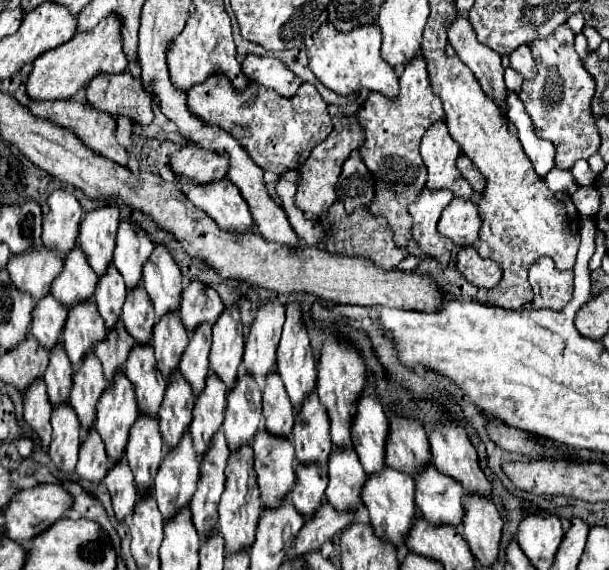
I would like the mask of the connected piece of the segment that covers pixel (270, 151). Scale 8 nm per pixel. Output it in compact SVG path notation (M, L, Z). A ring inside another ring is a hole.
M211 75L205 83L191 87L187 97L187 105L195 115L231 133L261 169L279 175L297 169L301 165L301 153L307 159L313 147L333 131L327 103L321 99L315 83L303 83L293 97L281 97L273 89L253 81L245 91L237 91L223 75Z

